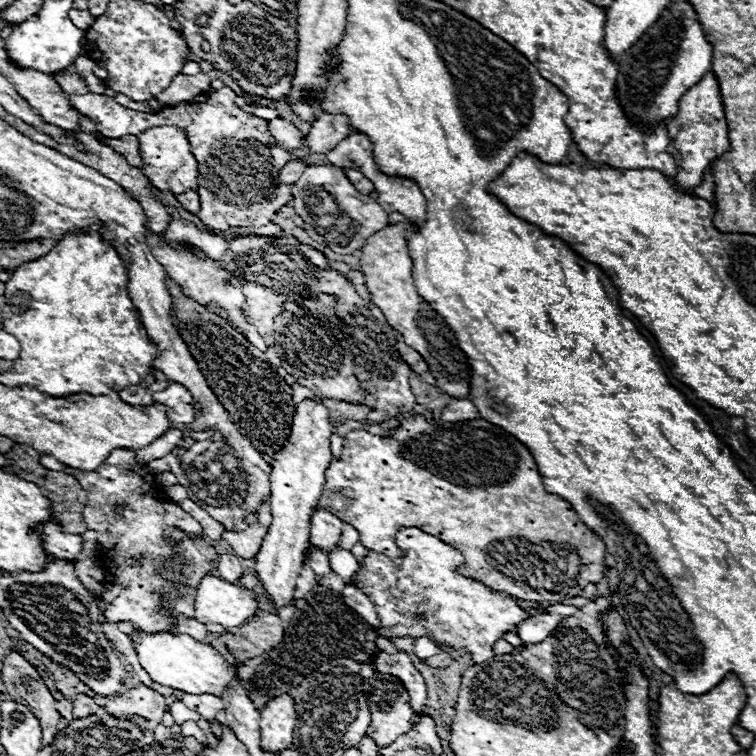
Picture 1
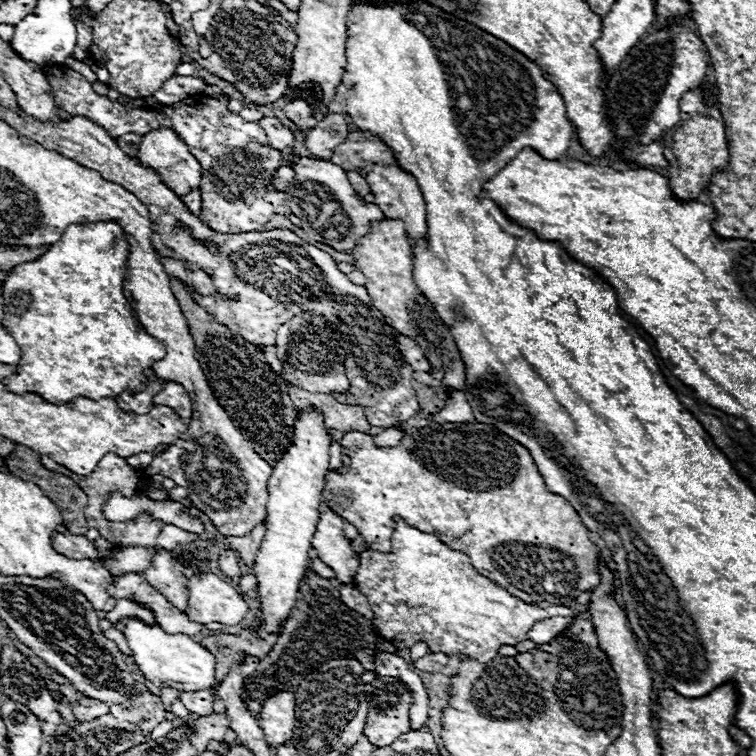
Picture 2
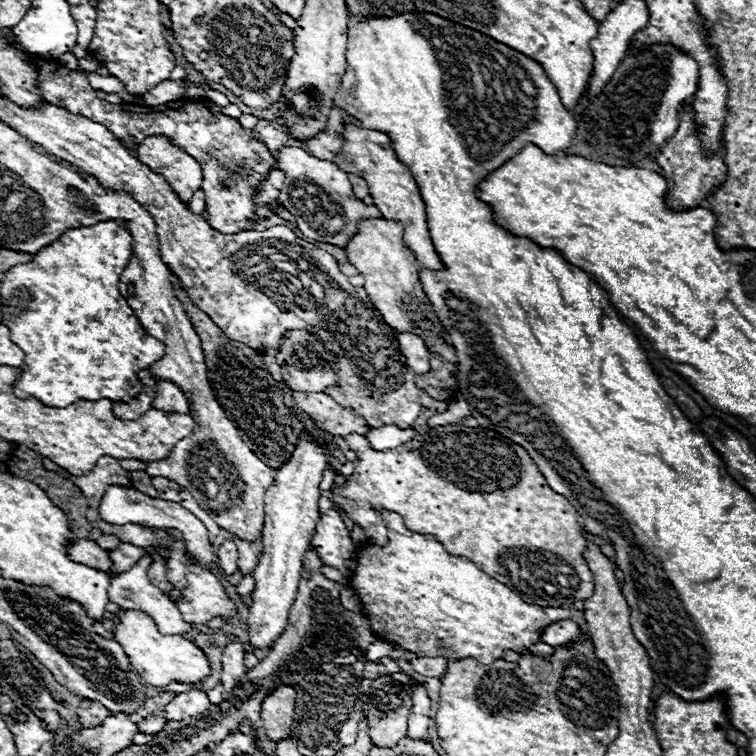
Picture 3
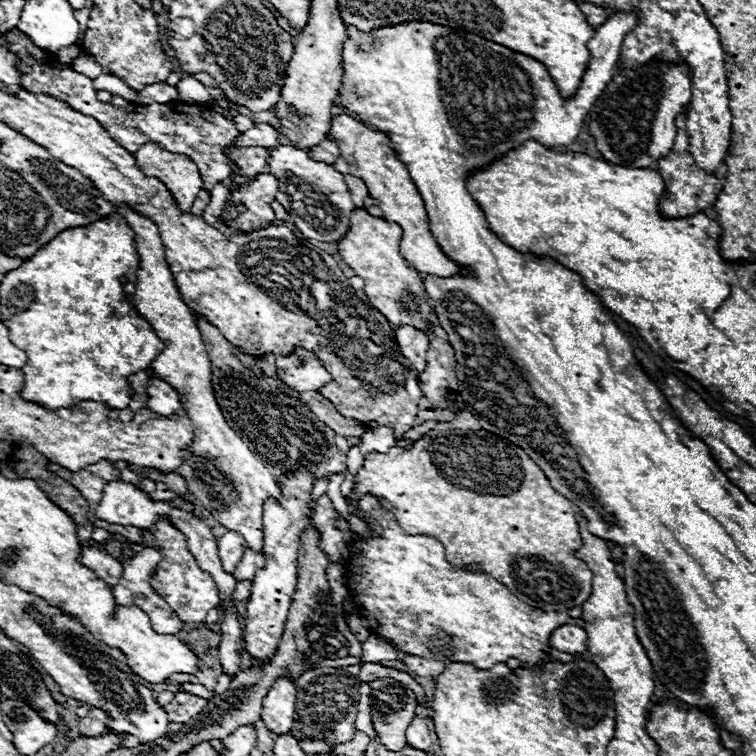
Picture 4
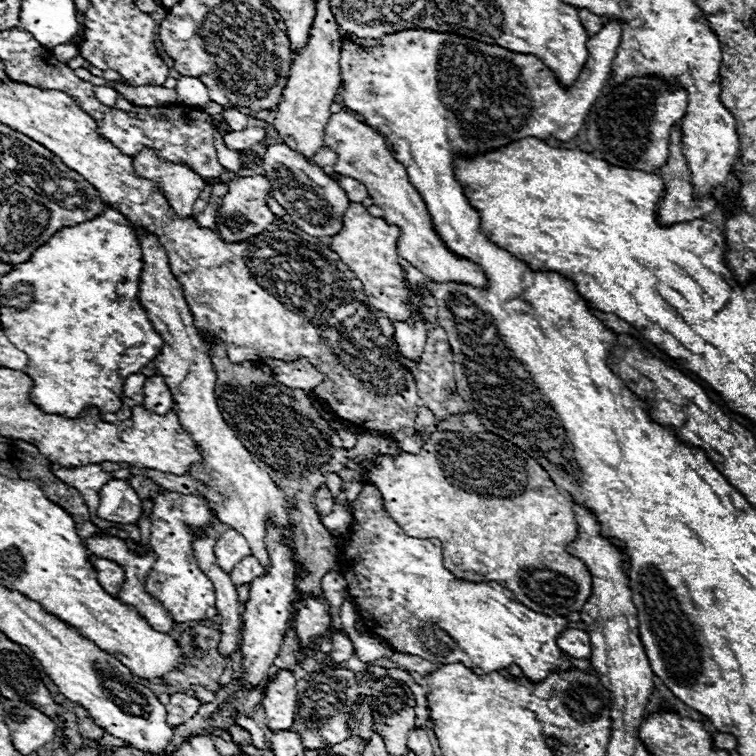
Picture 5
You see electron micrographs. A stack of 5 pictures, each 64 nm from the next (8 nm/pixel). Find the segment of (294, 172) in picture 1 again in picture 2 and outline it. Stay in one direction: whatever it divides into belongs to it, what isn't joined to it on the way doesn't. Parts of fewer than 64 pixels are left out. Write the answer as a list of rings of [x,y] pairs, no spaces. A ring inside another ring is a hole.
[[[282,166],[282,168],[276,170],[276,176],[272,178],[272,182],[270,182],[268,188],[272,192],[280,192],[280,190],[284,190],[292,182],[292,178],[294,178],[294,170],[290,166]]]

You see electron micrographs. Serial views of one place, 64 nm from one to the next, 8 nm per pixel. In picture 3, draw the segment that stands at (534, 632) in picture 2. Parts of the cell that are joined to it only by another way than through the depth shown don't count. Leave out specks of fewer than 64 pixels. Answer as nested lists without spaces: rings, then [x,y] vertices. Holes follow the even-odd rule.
[[[560,620],[550,624],[544,634],[542,634],[542,642],[558,648],[558,646],[568,646],[574,644],[580,638],[580,628],[572,622],[572,620]]]

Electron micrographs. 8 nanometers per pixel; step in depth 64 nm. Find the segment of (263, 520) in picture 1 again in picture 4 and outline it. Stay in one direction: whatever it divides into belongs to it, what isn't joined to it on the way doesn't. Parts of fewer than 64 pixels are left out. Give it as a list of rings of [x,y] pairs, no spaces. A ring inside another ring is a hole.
[[[246,548],[242,560],[238,562],[236,570],[232,572],[232,576],[240,582],[240,580],[252,580],[256,570],[258,568],[264,568],[264,558],[258,554],[258,552],[252,552],[250,548]]]

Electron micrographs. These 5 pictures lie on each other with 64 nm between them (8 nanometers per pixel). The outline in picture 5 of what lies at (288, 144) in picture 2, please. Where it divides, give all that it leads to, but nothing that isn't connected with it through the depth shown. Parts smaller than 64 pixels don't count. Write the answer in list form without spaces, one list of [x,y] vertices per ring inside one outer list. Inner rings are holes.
[[[246,128],[246,130],[234,130],[234,132],[228,132],[222,136],[222,142],[226,148],[230,150],[250,150],[252,144],[258,144],[258,142],[264,142],[266,140],[266,130],[264,128]]]

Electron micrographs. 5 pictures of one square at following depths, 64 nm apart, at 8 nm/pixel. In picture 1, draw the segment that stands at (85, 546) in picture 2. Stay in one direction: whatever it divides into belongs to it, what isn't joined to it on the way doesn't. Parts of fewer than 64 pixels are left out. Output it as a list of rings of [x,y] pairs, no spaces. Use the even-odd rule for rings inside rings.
[[[56,522],[46,524],[42,534],[44,534],[46,550],[58,558],[76,560],[76,556],[82,552],[82,546],[84,546],[82,536],[72,536],[72,534],[62,532],[62,528]]]

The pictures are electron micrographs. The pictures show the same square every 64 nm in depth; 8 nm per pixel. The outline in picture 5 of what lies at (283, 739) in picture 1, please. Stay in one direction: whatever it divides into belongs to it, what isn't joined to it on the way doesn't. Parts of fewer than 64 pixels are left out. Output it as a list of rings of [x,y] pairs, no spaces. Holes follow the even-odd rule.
[[[290,670],[276,672],[264,692],[264,712],[270,730],[288,730],[296,716],[296,678]]]

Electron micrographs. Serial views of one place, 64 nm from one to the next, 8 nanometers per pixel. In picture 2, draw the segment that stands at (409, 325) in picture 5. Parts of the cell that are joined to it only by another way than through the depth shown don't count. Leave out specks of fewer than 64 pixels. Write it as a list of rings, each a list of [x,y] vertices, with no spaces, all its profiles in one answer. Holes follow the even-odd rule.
[[[399,335],[396,342],[398,342],[398,350],[402,352],[404,360],[412,366],[414,372],[430,372],[430,362],[424,356],[424,350],[412,338]]]

